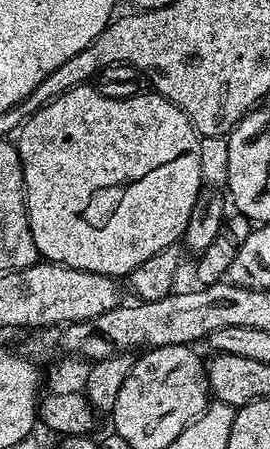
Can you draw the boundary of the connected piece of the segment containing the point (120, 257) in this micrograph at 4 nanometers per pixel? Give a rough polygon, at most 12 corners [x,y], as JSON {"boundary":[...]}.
{"boundary":[[154,92],[17,131],[40,259],[127,276],[183,237],[200,137]]}

